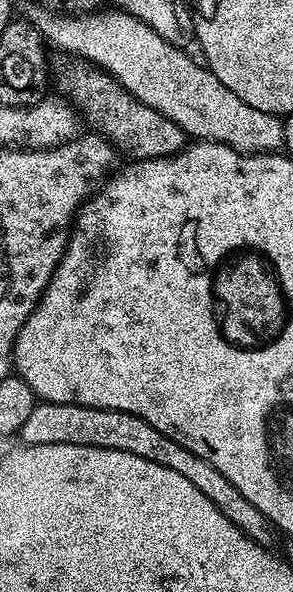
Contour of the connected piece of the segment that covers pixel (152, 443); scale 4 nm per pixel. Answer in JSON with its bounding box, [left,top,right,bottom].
[17,401,277,548]

